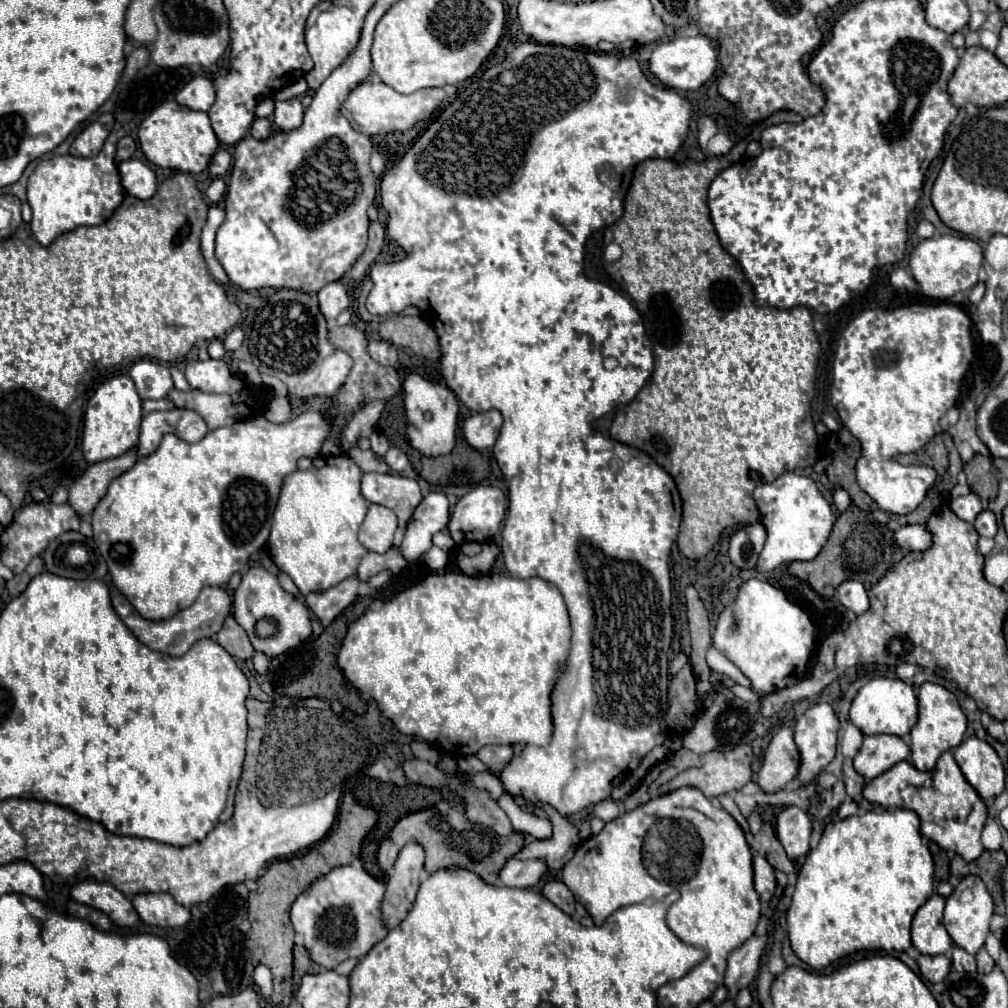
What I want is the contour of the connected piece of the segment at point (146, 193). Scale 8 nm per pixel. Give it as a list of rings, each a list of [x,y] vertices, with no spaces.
[[[131,158],[131,160],[121,162],[119,174],[121,174],[121,182],[123,182],[123,188],[127,190],[127,194],[131,194],[139,200],[151,198],[157,190],[155,172],[141,160]]]

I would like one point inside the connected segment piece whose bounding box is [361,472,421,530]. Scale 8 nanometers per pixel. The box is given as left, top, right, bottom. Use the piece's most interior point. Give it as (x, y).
(401, 494)

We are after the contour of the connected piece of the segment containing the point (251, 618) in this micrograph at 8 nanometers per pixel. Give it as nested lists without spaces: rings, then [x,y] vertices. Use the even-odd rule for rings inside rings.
[[[251,566],[247,574],[243,574],[243,580],[233,596],[233,616],[245,628],[253,648],[269,658],[299,646],[311,636],[309,608],[285,592],[279,586],[277,576],[269,574],[263,566]]]

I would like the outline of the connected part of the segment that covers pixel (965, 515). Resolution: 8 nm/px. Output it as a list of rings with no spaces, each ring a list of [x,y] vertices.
[[[967,494],[967,496],[959,496],[951,500],[951,510],[965,522],[973,522],[977,518],[977,514],[983,510],[981,500],[977,494]]]

